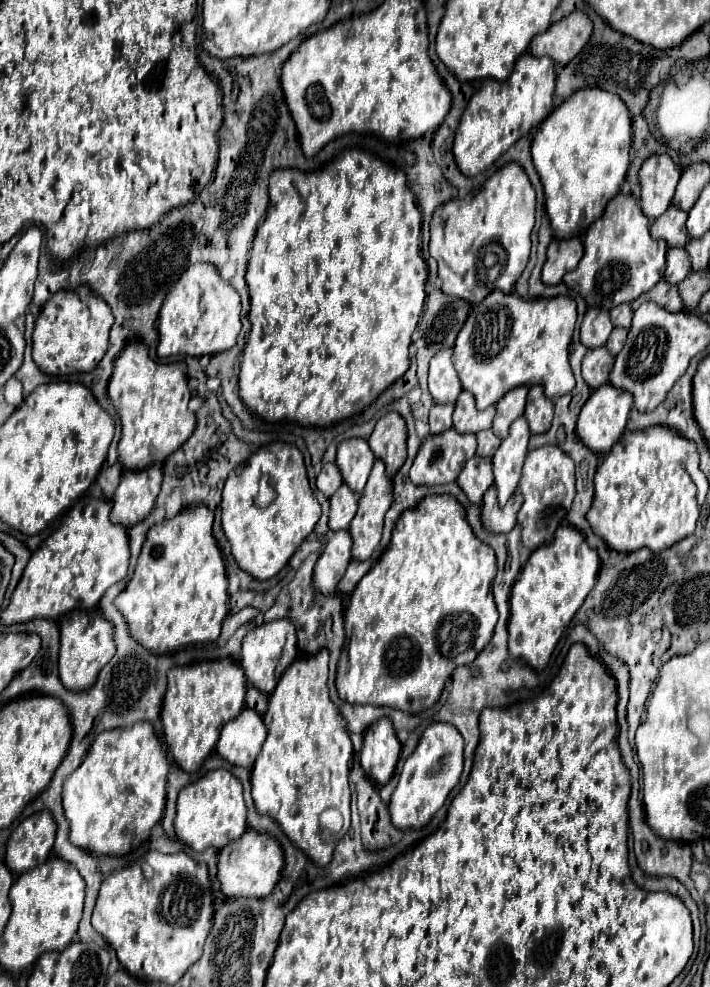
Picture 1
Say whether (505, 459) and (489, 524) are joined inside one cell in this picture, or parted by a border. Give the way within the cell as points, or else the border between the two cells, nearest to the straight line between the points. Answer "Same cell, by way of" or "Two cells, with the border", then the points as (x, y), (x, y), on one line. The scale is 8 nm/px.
Two cells, with the border (493, 486), (495, 486), (496, 488), (498, 501), (501, 504), (506, 504), (508, 502), (508, 499), (510, 499), (510, 497), (518, 490)

